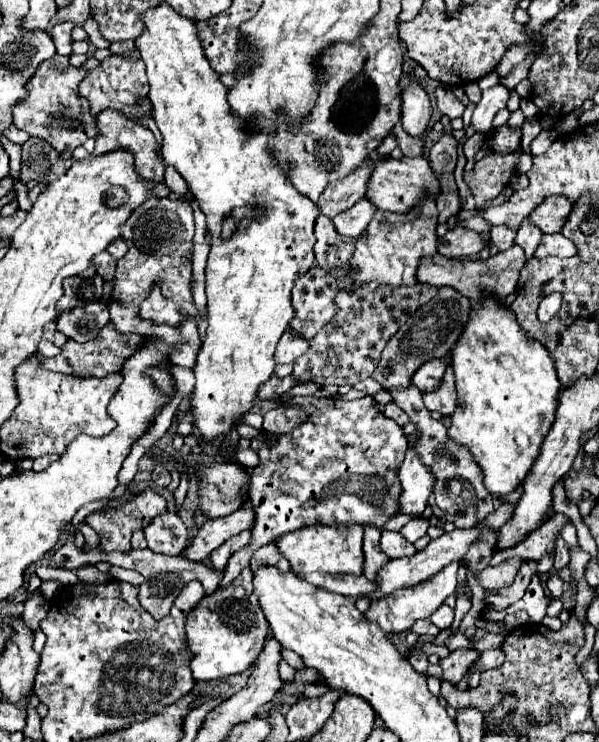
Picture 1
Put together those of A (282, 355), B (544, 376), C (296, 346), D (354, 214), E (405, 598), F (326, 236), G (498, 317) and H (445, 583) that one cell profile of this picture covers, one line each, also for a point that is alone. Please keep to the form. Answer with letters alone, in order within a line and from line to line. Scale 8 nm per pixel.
A C
B G
D
E H
F

